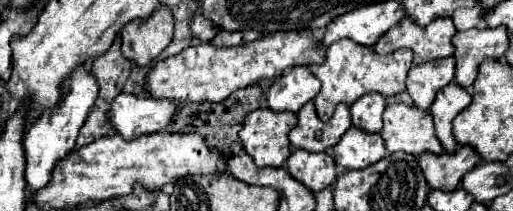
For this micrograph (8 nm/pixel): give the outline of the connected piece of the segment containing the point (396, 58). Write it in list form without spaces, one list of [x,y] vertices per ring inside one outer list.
[[[340,40],[326,48],[322,64],[312,64],[310,70],[316,78],[322,82],[322,90],[314,98],[314,106],[318,112],[318,118],[328,122],[334,114],[334,108],[338,104],[352,104],[366,92],[380,92],[382,96],[394,96],[406,90],[406,76],[412,68],[412,52],[408,48],[400,48],[392,54],[380,56],[370,46],[356,44],[352,40]]]

